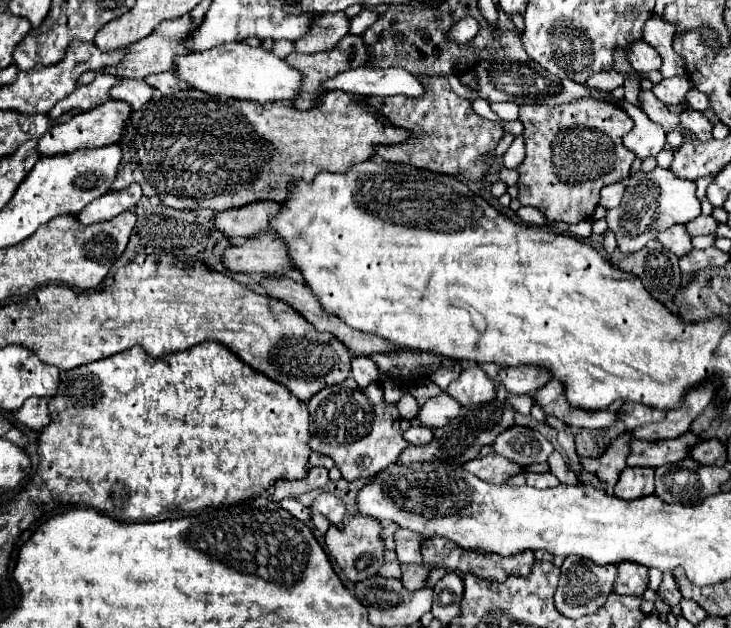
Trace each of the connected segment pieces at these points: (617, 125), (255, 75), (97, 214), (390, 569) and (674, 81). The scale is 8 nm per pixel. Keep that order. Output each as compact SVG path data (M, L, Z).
M578 99L558 107L526 105L520 107L518 121L524 125L522 137L526 145L526 157L516 167L518 201L520 205L536 207L548 221L580 223L590 219L600 201L600 189L626 179L636 159L622 145L622 137L634 123L626 111L612 103Z
M228 43L226 47L212 47L206 51L192 51L188 55L176 57L176 71L190 87L200 89L218 97L232 99L250 99L258 103L274 101L292 101L300 93L304 75L300 69L286 63L284 57L264 49L252 47L248 43Z
M130 185L130 187L122 189L122 191L102 195L102 199L86 205L76 217L84 225L90 225L94 221L108 221L108 219L114 219L116 215L120 215L122 211L134 209L136 203L140 201L140 197L142 197L142 187Z
M386 551L386 561L384 561L384 565L380 567L380 571L378 571L378 575L380 577L400 577L400 563L396 561L396 555L392 553L392 551Z
M686 73L662 79L658 85L654 85L652 93L664 103L664 105L686 105L686 95L694 87L690 77Z

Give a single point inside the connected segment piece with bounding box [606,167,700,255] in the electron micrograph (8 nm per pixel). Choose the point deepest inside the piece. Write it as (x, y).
(653, 201)

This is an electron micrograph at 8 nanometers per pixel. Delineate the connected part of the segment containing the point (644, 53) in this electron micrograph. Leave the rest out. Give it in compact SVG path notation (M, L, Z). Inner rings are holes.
M636 43L634 47L630 47L628 53L628 61L630 65L640 71L640 73L650 73L650 71L660 71L662 67L662 57L658 55L656 49L652 49L648 43Z

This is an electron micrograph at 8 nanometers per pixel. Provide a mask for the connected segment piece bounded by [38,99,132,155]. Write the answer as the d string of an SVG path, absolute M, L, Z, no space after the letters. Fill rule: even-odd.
M110 99L110 101L102 103L100 107L74 115L66 123L58 123L58 125L50 127L50 131L46 131L46 135L40 137L38 151L40 151L40 155L58 155L58 153L72 153L76 149L86 149L86 147L92 149L92 147L106 147L106 145L118 143L124 133L122 127L126 127L130 115L132 115L130 103Z

